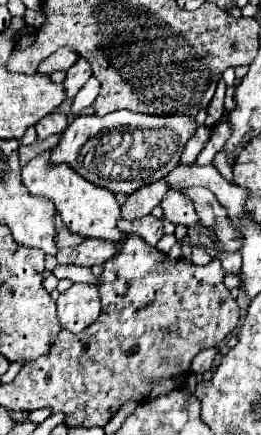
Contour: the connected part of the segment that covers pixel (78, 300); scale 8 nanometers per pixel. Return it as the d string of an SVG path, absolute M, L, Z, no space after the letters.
M73 284L57 298L57 318L61 328L77 334L91 326L101 314L97 286Z

